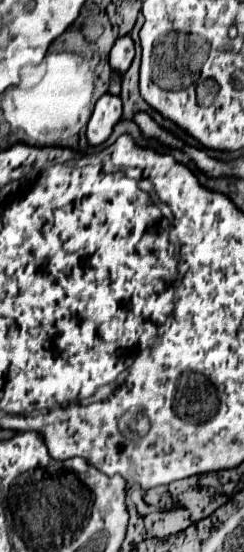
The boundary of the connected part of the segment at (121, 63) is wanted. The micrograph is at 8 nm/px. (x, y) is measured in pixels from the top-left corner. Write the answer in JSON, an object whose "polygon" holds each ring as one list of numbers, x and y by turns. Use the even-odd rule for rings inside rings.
{"polygon":[[125,35,125,37,117,39,113,49,111,49,111,55,109,55,111,71,117,73,117,75,123,75,129,69,133,57,135,57,135,45,133,45,131,37]]}

